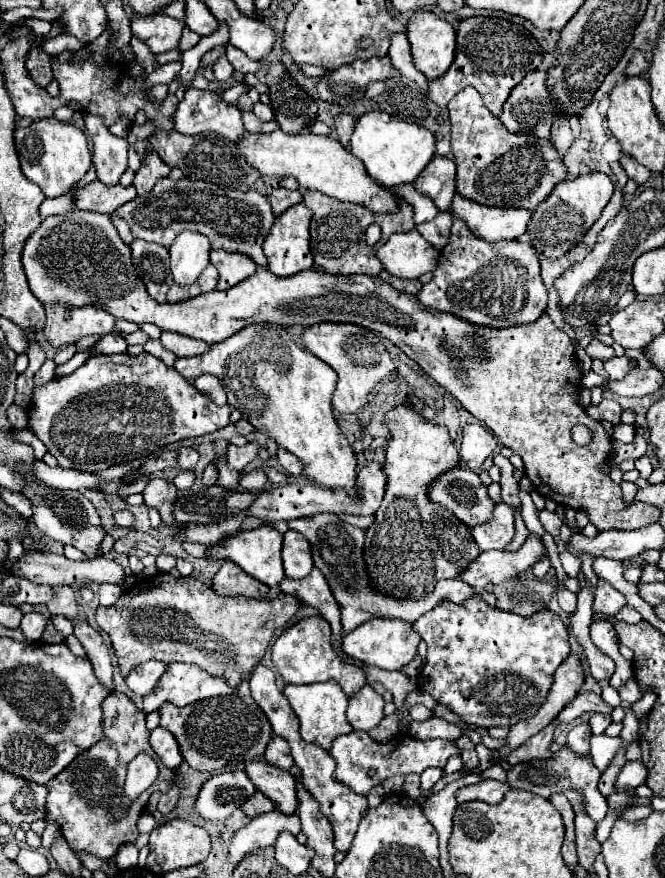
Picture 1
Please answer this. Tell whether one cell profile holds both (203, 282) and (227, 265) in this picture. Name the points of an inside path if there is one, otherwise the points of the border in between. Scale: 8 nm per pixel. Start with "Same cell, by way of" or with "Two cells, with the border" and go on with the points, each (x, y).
Two cells, with the border (211, 263), (218, 269), (219, 272), (219, 280), (216, 289)

